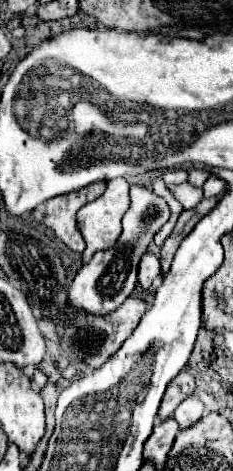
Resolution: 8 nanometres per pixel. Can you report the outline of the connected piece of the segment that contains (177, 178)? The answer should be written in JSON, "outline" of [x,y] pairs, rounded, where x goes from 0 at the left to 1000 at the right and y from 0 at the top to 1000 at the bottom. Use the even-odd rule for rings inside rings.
{"outline":[[[751,359],[751,363],[717,363],[717,372],[700,372],[708,393],[768,393],[803,384],[803,363],[794,359]]]}

